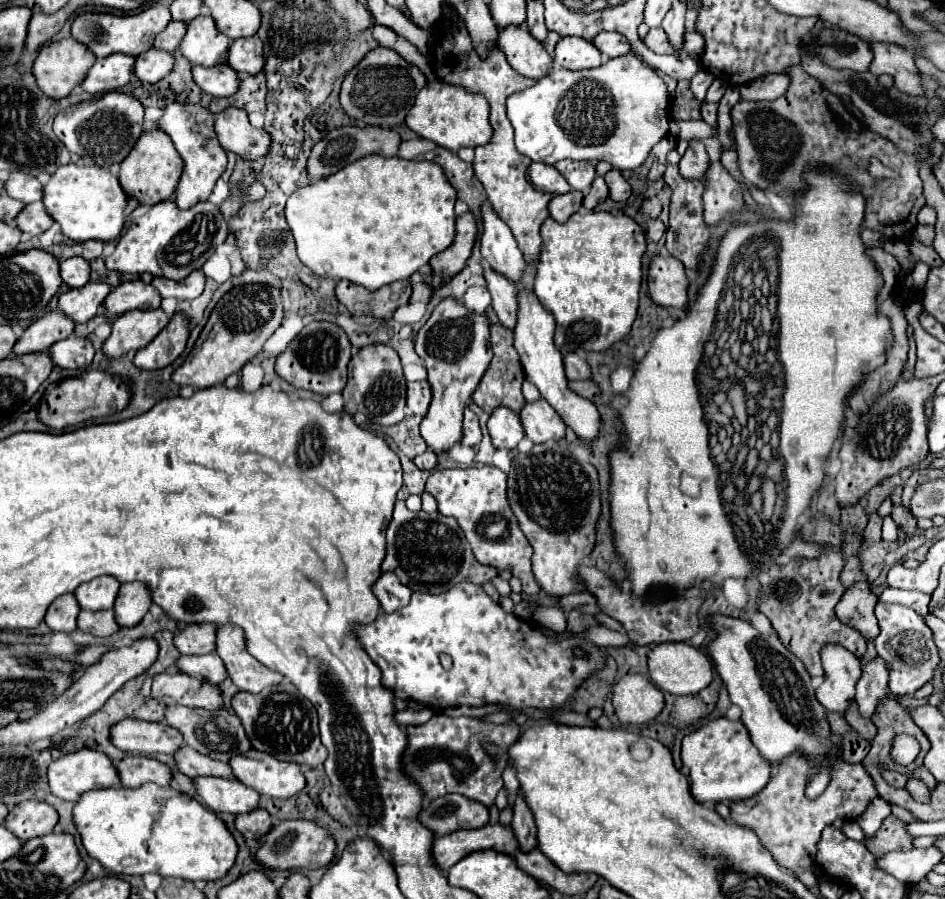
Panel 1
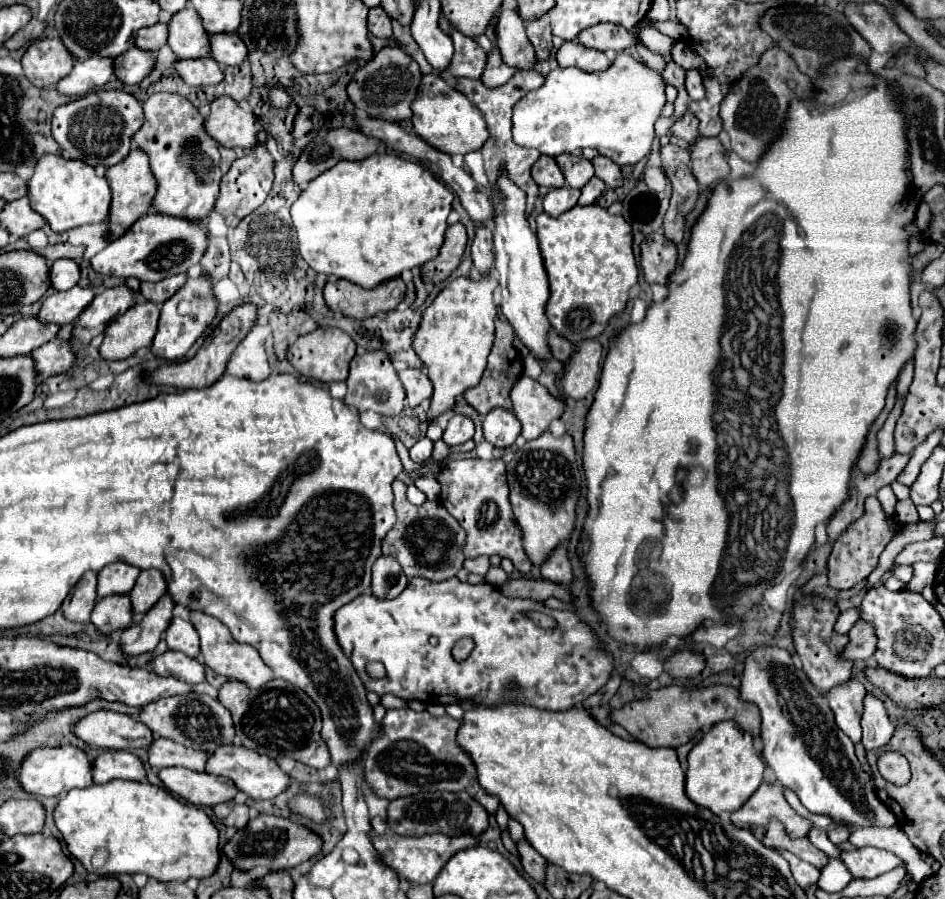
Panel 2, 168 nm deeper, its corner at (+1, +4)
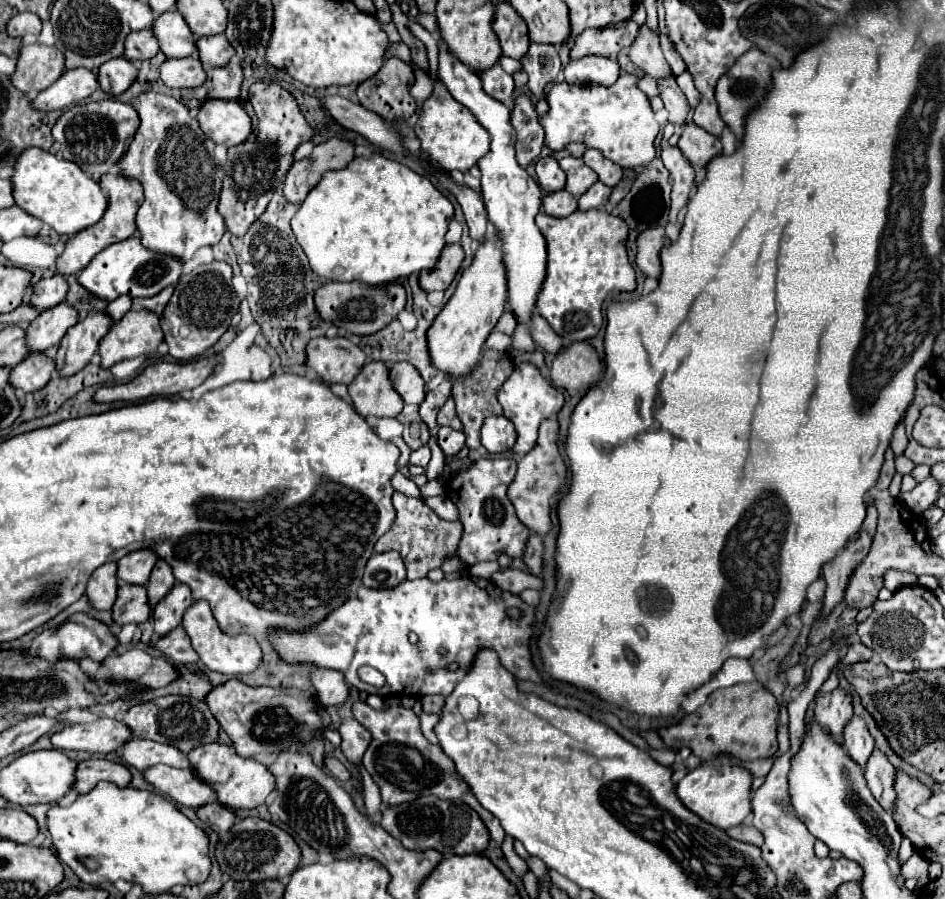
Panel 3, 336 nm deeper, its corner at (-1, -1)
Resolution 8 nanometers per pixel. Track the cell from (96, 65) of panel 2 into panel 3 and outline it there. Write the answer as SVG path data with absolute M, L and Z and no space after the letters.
M77 67L65 71L59 81L55 81L51 87L41 91L33 99L33 107L39 111L59 111L59 109L69 109L77 105L77 101L87 99L99 89L97 83L97 73Z

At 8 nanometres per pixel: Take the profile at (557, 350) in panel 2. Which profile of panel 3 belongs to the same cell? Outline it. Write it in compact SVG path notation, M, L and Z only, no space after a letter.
M535 311L533 317L531 317L531 325L529 325L529 331L531 331L531 337L535 341L535 345L547 353L553 353L557 349L563 347L563 339L549 327L549 323L545 323L545 319Z

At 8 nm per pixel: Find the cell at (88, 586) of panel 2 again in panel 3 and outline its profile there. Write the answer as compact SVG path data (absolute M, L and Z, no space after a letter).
M105 563L97 571L93 571L89 583L87 583L87 599L93 609L97 611L109 611L115 595L117 595L117 577L115 577L115 563Z

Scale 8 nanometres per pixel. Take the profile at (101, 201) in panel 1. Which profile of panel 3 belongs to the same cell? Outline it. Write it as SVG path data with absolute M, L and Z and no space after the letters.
M31 147L23 151L15 165L13 175L13 197L15 203L29 215L51 225L59 235L77 235L79 231L95 225L105 209L107 197L87 173L83 173L75 163L57 159L53 153Z

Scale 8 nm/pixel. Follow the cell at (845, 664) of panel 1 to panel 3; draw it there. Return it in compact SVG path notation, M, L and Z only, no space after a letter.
M853 715L853 719L849 719L849 723L845 725L845 731L843 731L843 743L845 743L845 749L849 751L849 755L861 767L865 767L875 743L873 743L873 737L869 735L869 729L867 729L867 723L863 717Z

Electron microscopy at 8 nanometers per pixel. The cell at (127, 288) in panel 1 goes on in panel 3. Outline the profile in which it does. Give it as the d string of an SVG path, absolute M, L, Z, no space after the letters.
M91 309L87 317L83 317L77 325L73 325L65 333L65 339L61 339L55 355L57 369L63 375L73 375L81 371L91 361L101 337L109 331L111 323L113 321L105 311Z

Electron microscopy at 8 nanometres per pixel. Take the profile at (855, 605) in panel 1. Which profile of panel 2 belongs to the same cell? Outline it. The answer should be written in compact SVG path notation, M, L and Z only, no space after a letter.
M859 620L851 632L849 632L849 644L845 646L845 660L869 660L875 654L875 632L871 632L871 626L867 622Z

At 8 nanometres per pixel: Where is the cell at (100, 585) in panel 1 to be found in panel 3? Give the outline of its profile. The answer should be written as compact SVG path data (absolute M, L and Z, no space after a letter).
M149 549L133 551L133 553L125 555L123 559L119 559L117 579L123 583L129 583L129 585L145 585L155 561L157 561L157 557Z

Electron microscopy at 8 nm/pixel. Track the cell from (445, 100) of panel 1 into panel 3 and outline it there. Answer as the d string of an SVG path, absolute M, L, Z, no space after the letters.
M409 21L408 27L426 47L429 62L427 75L433 81L433 91L423 101L423 107L421 107L421 113L419 113L419 121L415 123L415 133L417 133L419 141L421 141L421 151L427 157L431 157L433 161L437 161L447 171L467 173L489 151L489 141L491 141L489 133L477 123L477 119L471 115L471 111L467 107L463 107L459 101L455 101L451 97L447 87L439 81L437 72L439 33L430 33L414 21Z

